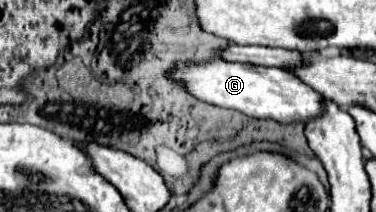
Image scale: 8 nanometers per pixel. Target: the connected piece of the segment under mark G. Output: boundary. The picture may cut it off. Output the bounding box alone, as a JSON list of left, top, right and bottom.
[166,60,324,122]

